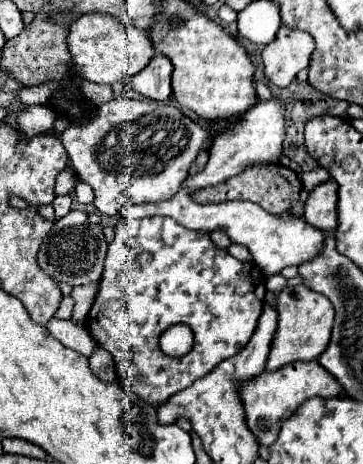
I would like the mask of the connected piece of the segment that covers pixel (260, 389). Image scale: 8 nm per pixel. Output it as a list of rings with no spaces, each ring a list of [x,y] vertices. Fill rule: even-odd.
[[[317,361],[289,363],[277,371],[263,371],[263,375],[251,377],[239,385],[239,397],[245,409],[247,427],[255,435],[257,443],[265,447],[271,447],[277,437],[271,435],[271,427],[275,427],[273,431],[277,433],[279,425],[287,421],[301,403],[311,397],[339,397],[343,393],[343,387],[335,383],[333,375],[329,375],[329,371],[325,371],[325,367],[321,367]]]

